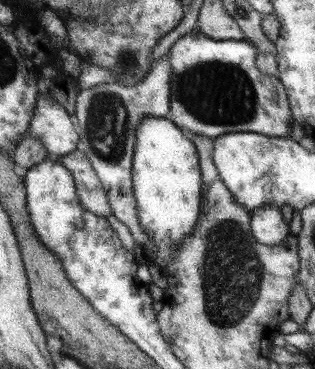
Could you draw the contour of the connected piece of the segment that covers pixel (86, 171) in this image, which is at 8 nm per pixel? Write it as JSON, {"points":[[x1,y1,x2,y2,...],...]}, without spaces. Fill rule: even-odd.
{"points":[[78,148,66,156,53,158,72,173,72,177,76,180,76,192,84,208,105,219,112,215,112,206,108,201,107,191,103,188,103,182,99,180,86,153]]}

